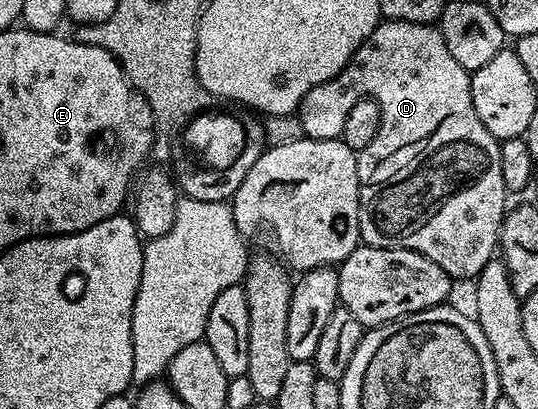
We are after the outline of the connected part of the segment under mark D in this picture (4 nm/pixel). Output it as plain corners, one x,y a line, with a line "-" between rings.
382,21
373,30
368,42
365,42
353,53
352,58
336,76
311,88
307,96
303,96
301,105
296,111
295,117
303,124
303,132
306,138
340,138
343,132
343,120
347,120
347,112
351,112
352,106
360,98
373,98
381,109
381,123
379,132
375,132
375,140
367,144
357,155
357,167
359,168
359,184
361,185
361,195
359,196
359,228
361,229
361,242
367,246
375,248
387,248
388,250
414,250
416,254
427,256
443,272
447,272
450,279
469,278
476,279
477,273
490,260
495,257
495,251
499,246
501,237
501,221
507,213
505,198
507,191
503,184
503,172
499,168
499,139
491,136
487,128
483,128
483,120
479,120
479,112
475,112
475,104
471,100
471,84
469,79
470,71
464,70
447,52
447,44
443,44
443,36
436,25
424,22
391,22

